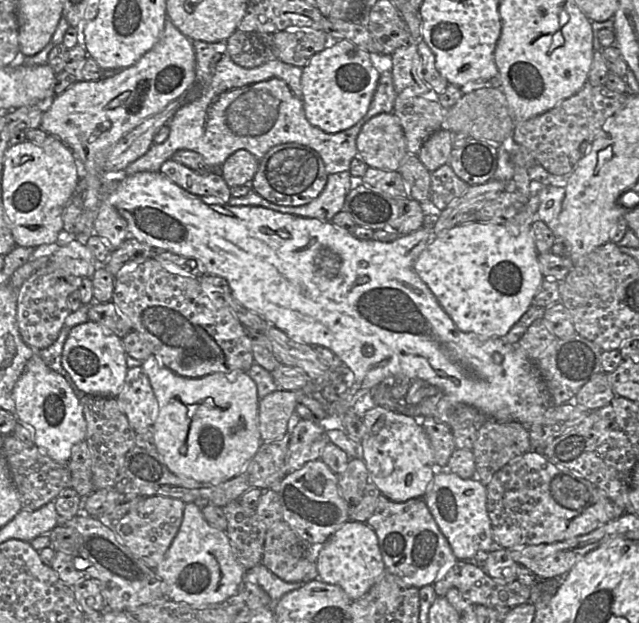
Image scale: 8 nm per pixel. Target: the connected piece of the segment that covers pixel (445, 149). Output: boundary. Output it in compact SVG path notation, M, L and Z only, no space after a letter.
M441 128L433 133L422 145L417 154L419 160L433 172L444 164L448 164L453 150L453 134L451 131Z

